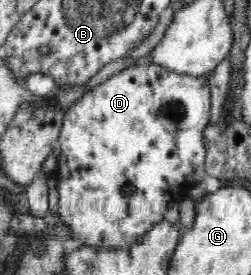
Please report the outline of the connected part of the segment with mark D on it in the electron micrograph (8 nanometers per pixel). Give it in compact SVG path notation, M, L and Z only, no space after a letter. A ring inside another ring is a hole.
M151 62L146 65L125 67L123 70L113 74L91 90L85 92L81 98L73 103L65 112L62 130L60 135L61 154L59 168L51 174L51 178L59 179L59 201L58 216L59 221L68 222L72 227L73 238L82 240L84 245L94 247L105 247L111 249L119 245L130 245L139 242L140 236L149 230L149 227L157 221L164 220L163 212L167 208L165 202L172 201L173 198L185 198L188 191L196 184L201 183L206 171L204 170L207 151L203 145L203 130L210 122L210 88L209 81L205 77L194 77L186 74L179 74L159 63ZM123 187L133 187L133 194L124 194Z

